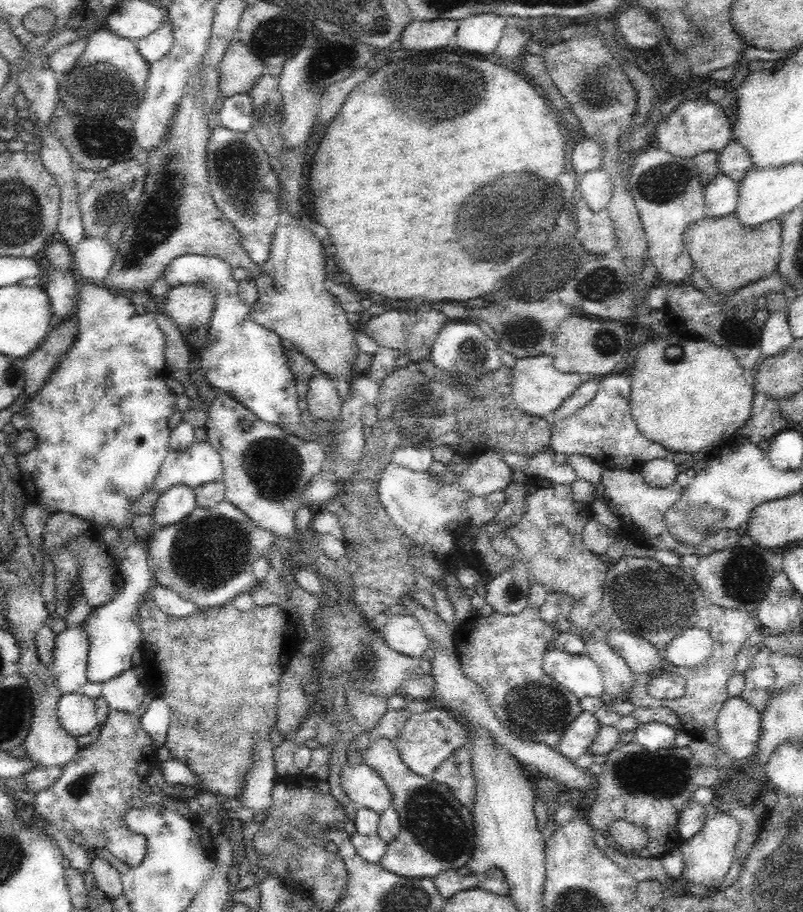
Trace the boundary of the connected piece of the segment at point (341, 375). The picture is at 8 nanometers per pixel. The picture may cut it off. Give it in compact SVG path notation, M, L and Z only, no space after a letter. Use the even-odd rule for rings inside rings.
M297 213L286 215L281 225L276 228L270 256L264 264L259 265L256 274L255 286L258 290L258 298L252 306L249 306L248 313L252 321L273 330L281 340L289 340L293 343L295 349L334 382L346 380L352 384L358 374L352 370L352 366L360 353L356 343L357 326L349 322L336 297L324 287L324 281L327 279L324 270L326 268L324 242L318 240L310 228L302 226L299 219Z

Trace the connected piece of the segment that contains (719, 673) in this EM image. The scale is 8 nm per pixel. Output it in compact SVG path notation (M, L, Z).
M622 555L617 562L609 563L609 569L603 584L603 601L596 615L595 629L580 629L570 623L568 616L570 610L572 610L572 604L572 597L564 594L562 600L560 600L558 618L556 622L553 622L554 628L556 628L558 634L569 632L578 635L584 641L590 639L602 639L602 641L605 641L607 632L616 629L638 634L638 636L646 638L648 642L652 643L662 652L670 641L680 639L682 632L686 629L698 627L702 628L702 630L708 630L712 637L712 652L702 663L691 667L677 667L666 664L660 670L662 673L676 673L684 678L686 682L686 693L682 698L674 701L663 700L661 702L650 697L648 695L648 686L652 682L651 677L635 674L636 684L634 684L632 694L630 694L630 703L635 707L653 706L657 708L657 706L663 705L678 715L678 719L682 723L681 731L690 735L692 739L706 740L706 742L712 743L715 747L718 746L717 742L719 741L720 734L716 729L716 722L724 702L729 700L727 687L730 677L735 674L736 656L740 652L744 641L757 629L751 612L738 608L724 608L710 602L705 588L700 586L693 577L693 569L687 570L684 567L680 567L680 565L666 566L660 564L656 558L640 558L625 555Z

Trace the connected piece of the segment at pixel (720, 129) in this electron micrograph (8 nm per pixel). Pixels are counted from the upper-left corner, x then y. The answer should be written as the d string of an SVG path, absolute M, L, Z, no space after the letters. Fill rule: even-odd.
M705 96L703 99L685 99L681 102L660 122L655 136L659 149L677 157L692 158L709 150L720 152L733 139L730 126L730 120L724 109Z

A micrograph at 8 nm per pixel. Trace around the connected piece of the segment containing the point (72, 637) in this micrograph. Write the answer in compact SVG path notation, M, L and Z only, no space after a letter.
M83 623L76 627L66 627L57 634L51 673L55 676L61 694L78 693L88 681L87 652L89 638Z

